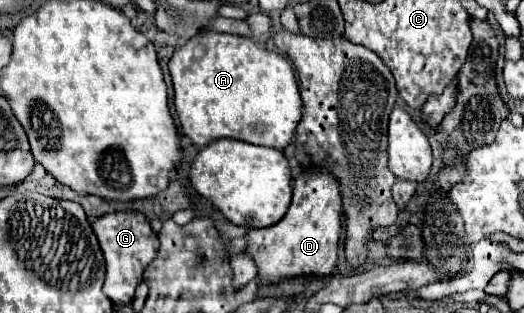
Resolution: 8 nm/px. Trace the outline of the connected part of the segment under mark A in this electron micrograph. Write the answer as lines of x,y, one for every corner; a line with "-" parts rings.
202,32
190,38
182,48
174,52
168,62
168,70
174,84
174,106
182,126
182,134
188,136
198,148
208,146
212,140
232,138
256,146
270,146
284,150
302,118
302,100
298,82
290,62
266,48
256,46
252,38
220,32

